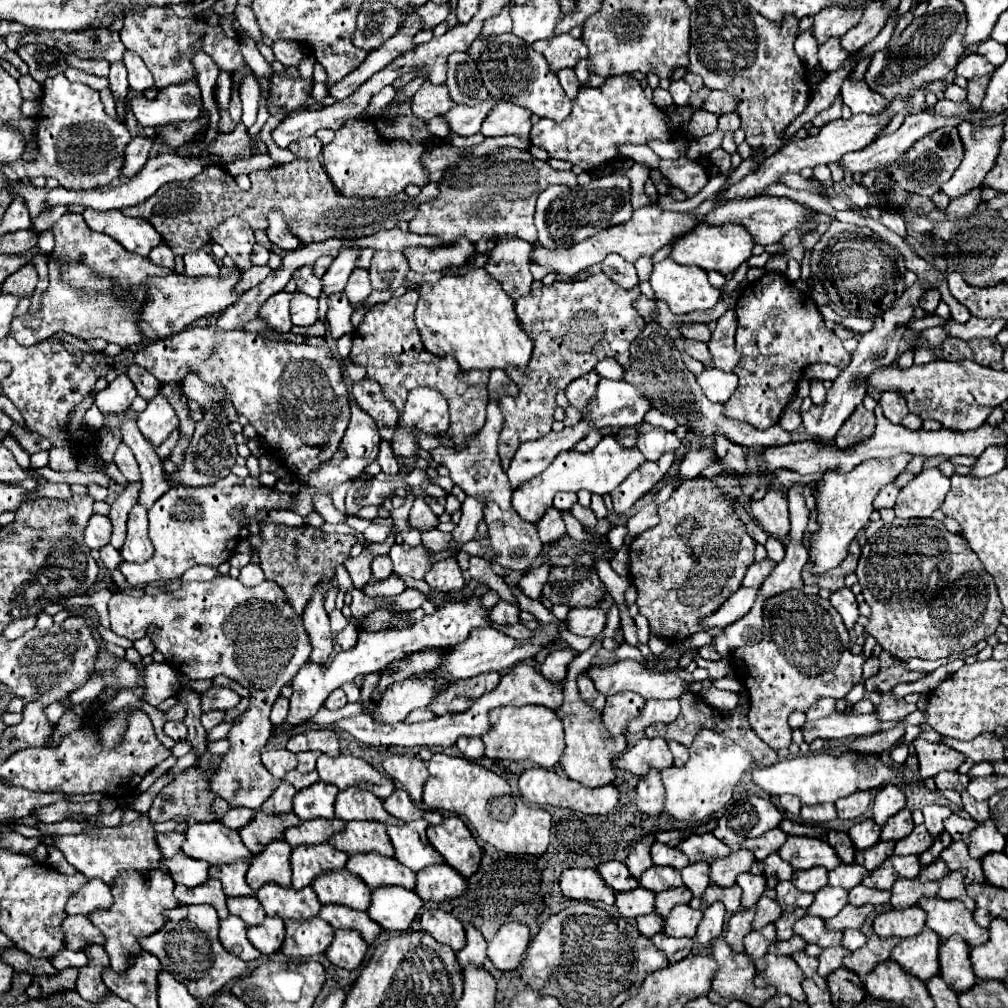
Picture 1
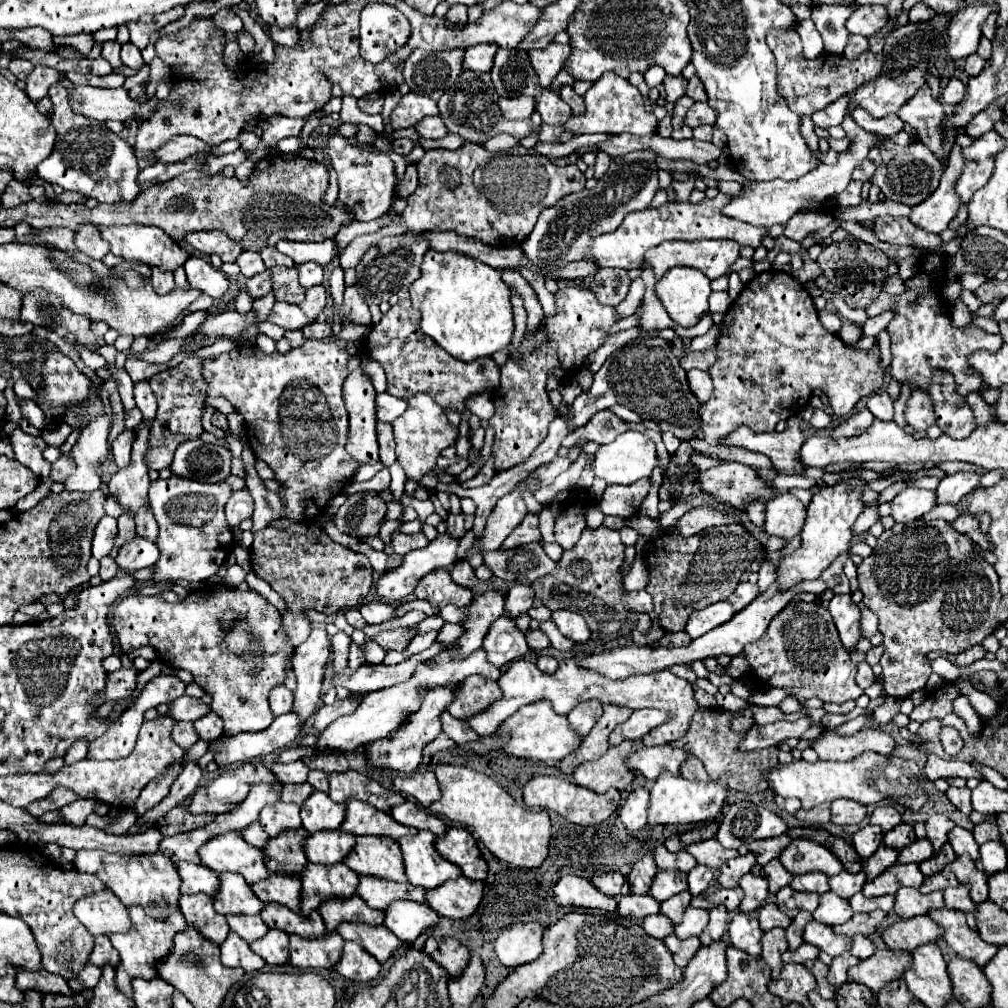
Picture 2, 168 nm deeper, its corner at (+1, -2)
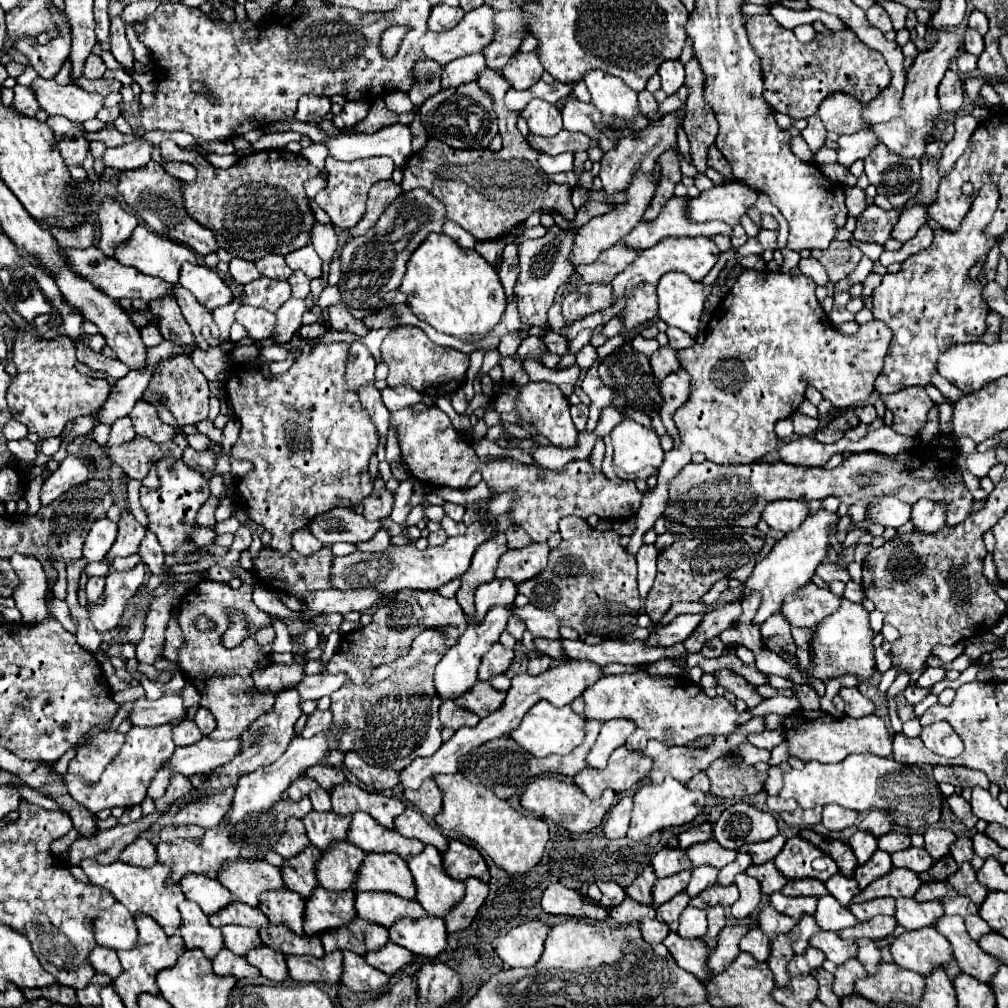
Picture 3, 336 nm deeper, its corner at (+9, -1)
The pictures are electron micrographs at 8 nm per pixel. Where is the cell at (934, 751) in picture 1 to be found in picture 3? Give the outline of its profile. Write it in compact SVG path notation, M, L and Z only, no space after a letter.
M934 767L934 779L938 783L952 783L954 787L982 787L988 789L990 781L984 773L978 773L974 769L966 769L966 767Z

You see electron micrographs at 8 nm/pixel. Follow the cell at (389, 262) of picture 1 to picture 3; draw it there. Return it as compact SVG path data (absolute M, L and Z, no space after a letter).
M422 187L402 191L382 213L376 225L362 237L350 239L340 249L340 281L338 289L342 293L342 301L354 309L370 309L376 307L392 289L398 289L404 273L406 261L414 253L414 249L430 235L442 233L442 225L446 221L446 207L440 199L428 193Z

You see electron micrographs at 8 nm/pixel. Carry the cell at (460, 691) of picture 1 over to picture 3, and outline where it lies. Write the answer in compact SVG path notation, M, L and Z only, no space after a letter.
M476 681L474 687L470 687L462 697L458 697L458 705L474 711L480 717L488 717L504 705L504 699L506 693L494 689L488 681Z

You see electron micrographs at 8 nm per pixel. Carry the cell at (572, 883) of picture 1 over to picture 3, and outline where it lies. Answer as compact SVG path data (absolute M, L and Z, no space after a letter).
M560 883L550 885L542 897L542 909L550 915L570 915L570 917L588 917L604 921L608 917L606 909L598 909L598 905L586 905L580 893L568 889Z

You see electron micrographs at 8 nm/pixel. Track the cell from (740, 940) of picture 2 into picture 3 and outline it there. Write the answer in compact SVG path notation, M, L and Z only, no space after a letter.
M752 927L750 933L740 941L740 949L756 957L756 961L768 961L770 957L770 937L762 933L760 927Z

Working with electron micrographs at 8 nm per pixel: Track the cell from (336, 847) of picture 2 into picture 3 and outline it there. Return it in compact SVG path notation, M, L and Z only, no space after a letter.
M348 841L334 843L328 851L322 853L316 875L324 889L330 891L356 891L358 869L364 863L366 853L362 849L350 845Z

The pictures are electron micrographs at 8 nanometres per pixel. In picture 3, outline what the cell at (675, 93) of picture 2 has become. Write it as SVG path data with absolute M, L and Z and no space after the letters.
M674 59L674 61L666 61L660 69L658 69L660 77L662 77L662 89L666 91L666 95L676 93L682 85L684 85L684 65Z

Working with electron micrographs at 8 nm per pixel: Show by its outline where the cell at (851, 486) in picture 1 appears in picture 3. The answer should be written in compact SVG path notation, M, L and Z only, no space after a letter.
M820 509L818 513L812 513L810 517L806 517L802 521L802 525L794 531L794 533L786 533L774 547L772 551L754 565L752 575L744 581L742 585L742 597L740 601L758 591L762 595L762 603L754 615L754 625L762 625L770 615L778 613L782 607L782 601L786 595L796 593L802 585L810 583L816 567L824 561L826 551L828 551L828 531L830 527L834 527L838 523L838 515L836 513L828 513L826 509Z

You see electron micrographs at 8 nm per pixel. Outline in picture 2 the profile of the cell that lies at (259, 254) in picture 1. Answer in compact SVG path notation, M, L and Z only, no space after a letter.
M242 252L242 254L238 256L236 264L240 266L240 270L242 270L242 274L244 274L246 278L250 278L250 276L260 274L260 272L266 270L266 266L264 266L264 262L262 262L262 258L260 258L258 252Z

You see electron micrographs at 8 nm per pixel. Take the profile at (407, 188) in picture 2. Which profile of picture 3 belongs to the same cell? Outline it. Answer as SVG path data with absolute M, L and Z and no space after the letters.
M378 181L372 185L370 193L368 193L368 201L366 201L366 215L358 221L356 227L350 229L350 235L364 235L376 221L378 217L384 213L388 201L392 201L394 197L398 197L400 193L400 185L396 185L394 181Z

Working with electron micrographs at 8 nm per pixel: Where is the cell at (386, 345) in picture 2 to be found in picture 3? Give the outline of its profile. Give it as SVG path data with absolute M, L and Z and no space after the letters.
M400 325L390 331L390 335L382 343L382 359L390 369L388 385L412 385L422 395L450 395L454 393L466 379L470 357L462 351L456 351L452 347L436 345L428 339L428 335L412 325Z

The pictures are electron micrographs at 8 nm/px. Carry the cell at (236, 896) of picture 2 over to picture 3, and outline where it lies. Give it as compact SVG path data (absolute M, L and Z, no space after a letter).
M236 901L236 905L232 905L230 909L222 909L222 913L214 913L214 917L210 917L210 925L214 927L244 925L244 927L262 929L268 927L268 919L260 909L250 909L248 905Z

